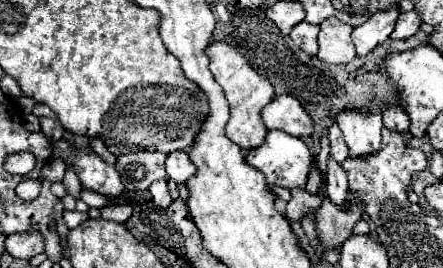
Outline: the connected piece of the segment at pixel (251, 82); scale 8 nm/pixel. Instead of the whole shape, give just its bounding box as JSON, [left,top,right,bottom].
[208,42,274,150]

